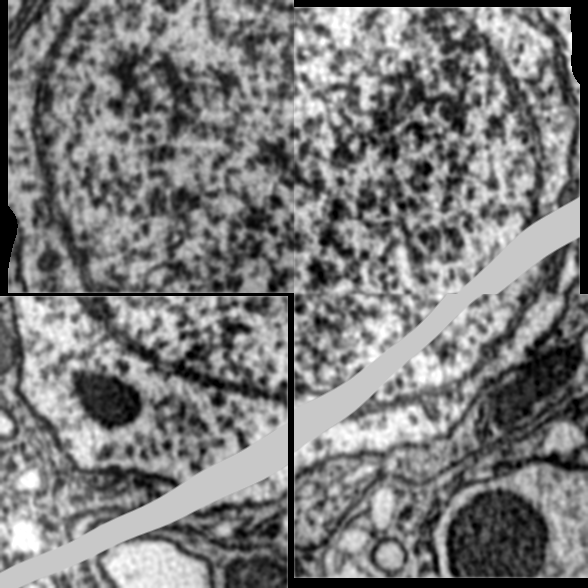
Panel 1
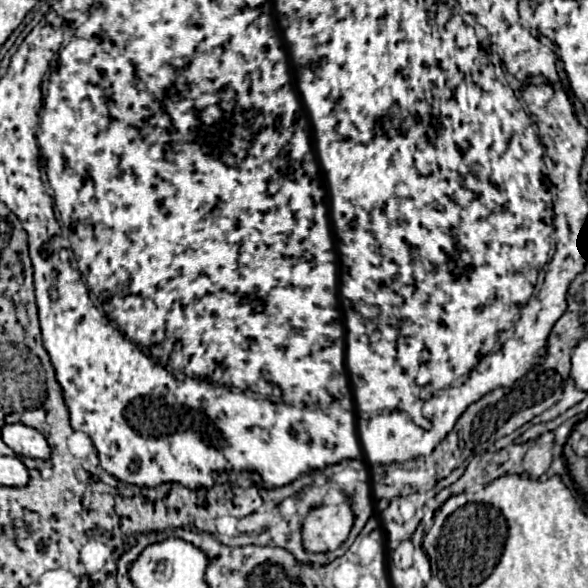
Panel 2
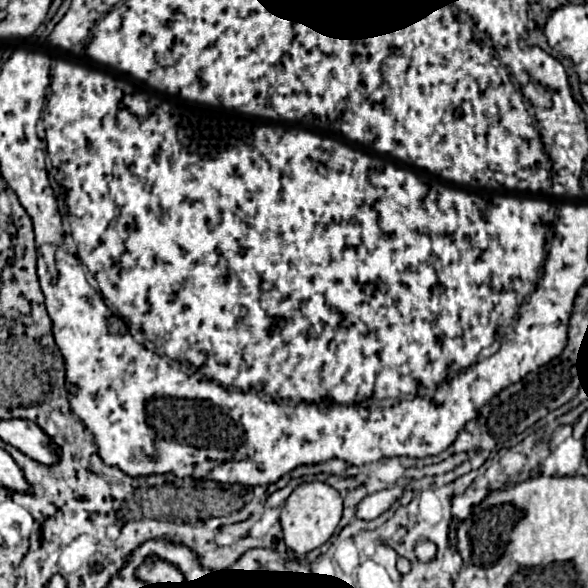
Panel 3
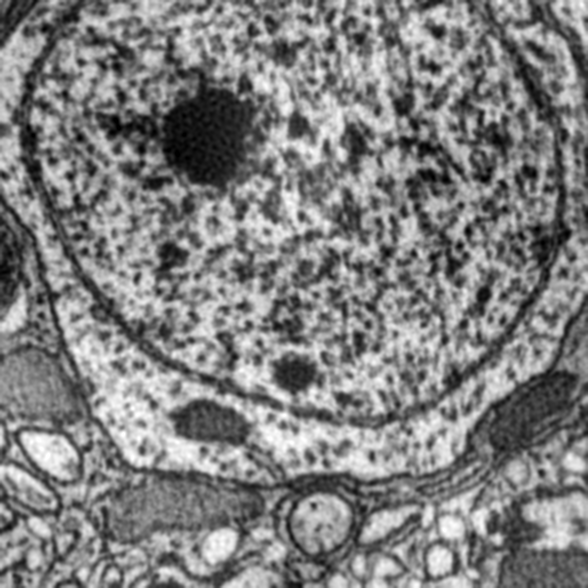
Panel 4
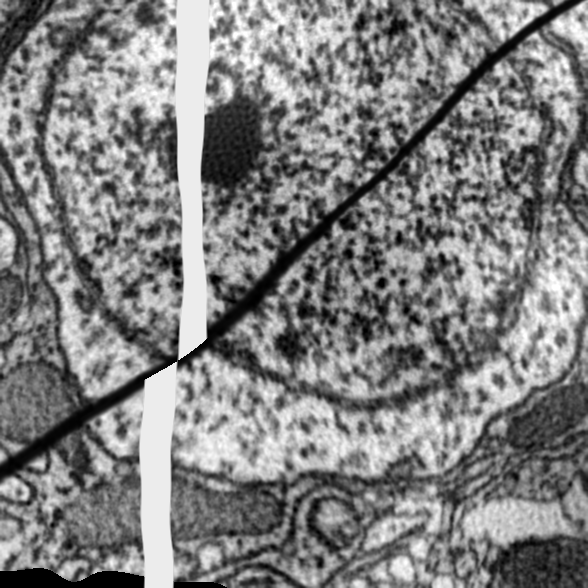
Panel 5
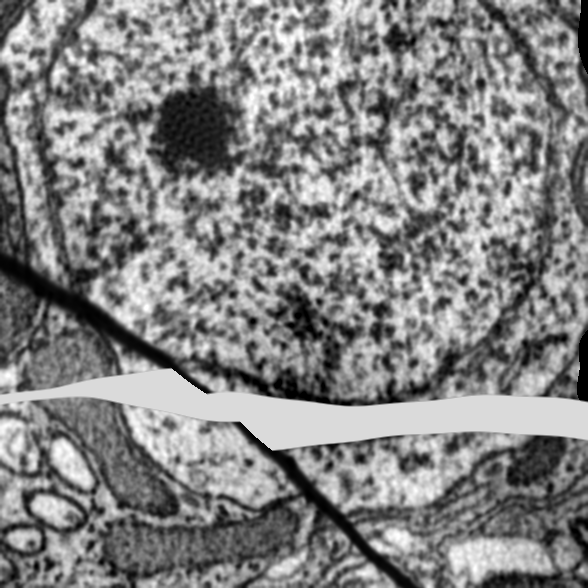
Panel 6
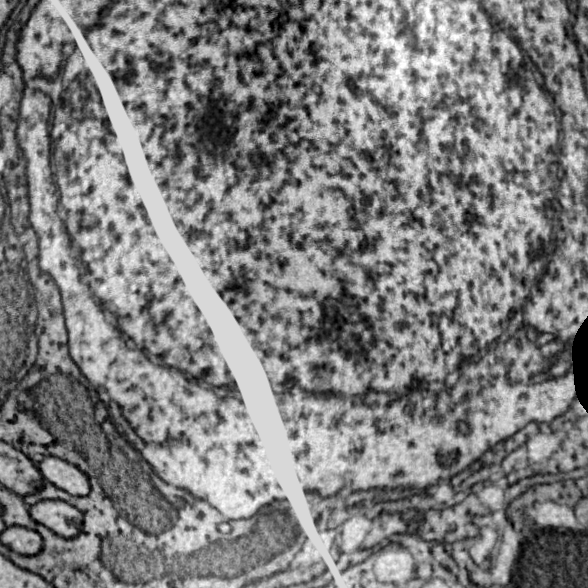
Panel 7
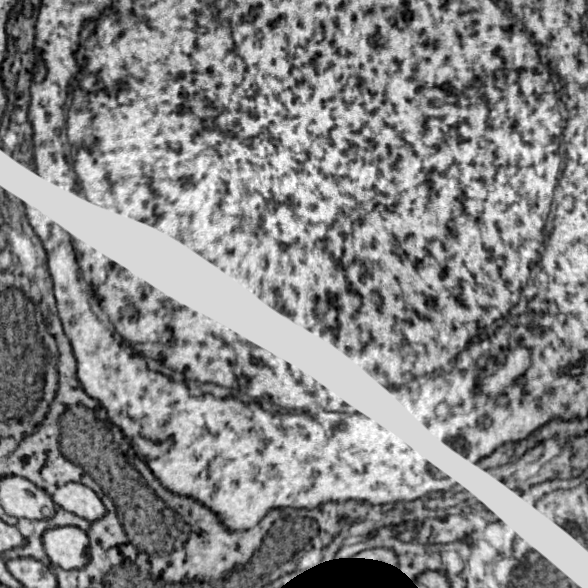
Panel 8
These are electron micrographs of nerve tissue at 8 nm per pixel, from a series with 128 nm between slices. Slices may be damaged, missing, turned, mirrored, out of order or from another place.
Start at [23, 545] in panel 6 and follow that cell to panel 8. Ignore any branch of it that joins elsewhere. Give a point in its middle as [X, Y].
[36, 577]

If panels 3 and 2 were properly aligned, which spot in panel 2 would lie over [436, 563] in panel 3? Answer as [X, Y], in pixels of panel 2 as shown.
[421, 576]

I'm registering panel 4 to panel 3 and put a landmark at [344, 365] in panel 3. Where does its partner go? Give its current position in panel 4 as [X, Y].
[353, 383]

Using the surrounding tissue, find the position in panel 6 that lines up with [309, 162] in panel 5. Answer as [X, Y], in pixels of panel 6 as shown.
[288, 150]

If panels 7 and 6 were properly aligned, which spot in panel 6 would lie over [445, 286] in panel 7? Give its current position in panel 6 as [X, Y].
[428, 288]

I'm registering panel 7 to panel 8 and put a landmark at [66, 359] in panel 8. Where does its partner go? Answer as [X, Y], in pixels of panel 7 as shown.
[71, 338]

